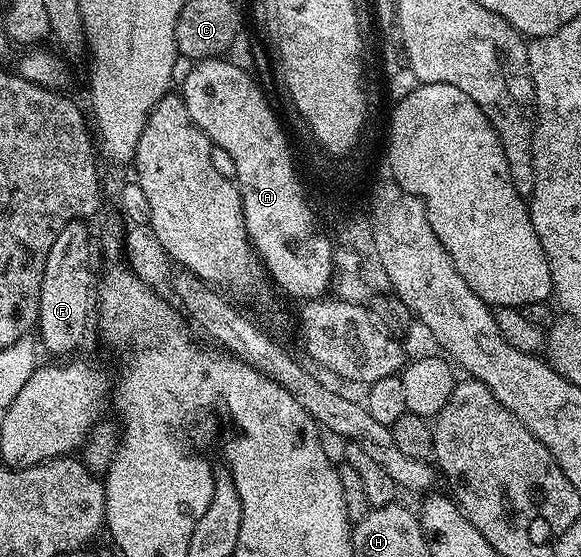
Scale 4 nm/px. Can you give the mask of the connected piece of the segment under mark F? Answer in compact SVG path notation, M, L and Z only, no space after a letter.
M82 219L64 226L47 254L43 281L40 285L37 336L42 346L53 356L73 351L81 342L91 312L91 272L89 270L89 232Z

